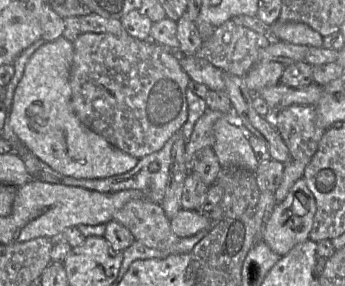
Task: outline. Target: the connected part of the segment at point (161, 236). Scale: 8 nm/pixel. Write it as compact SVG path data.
M146 198L133 199L115 212L113 220L125 226L135 240L157 250L165 250L180 239L170 227L162 206Z

